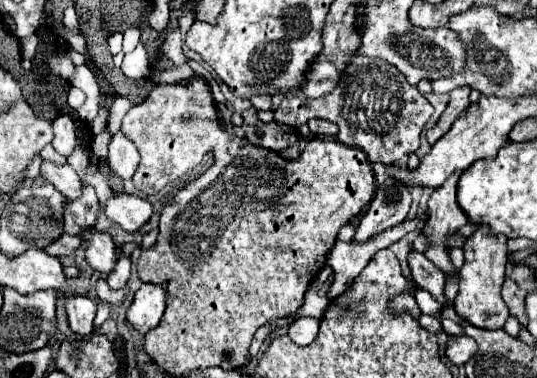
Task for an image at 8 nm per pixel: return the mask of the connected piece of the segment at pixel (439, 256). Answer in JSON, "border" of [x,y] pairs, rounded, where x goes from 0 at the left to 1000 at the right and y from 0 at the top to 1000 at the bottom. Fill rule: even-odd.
{"border":[[[857,455],[838,460],[838,471],[804,508],[797,529],[797,561],[801,577],[782,608],[786,624],[801,630],[801,651],[790,661],[790,677],[827,720],[827,730],[845,730],[853,735],[853,709],[842,704],[838,677],[831,672],[834,661],[834,624],[842,624],[849,608],[857,608],[872,577],[860,561],[860,550],[849,534],[849,481],[857,471]]]}

